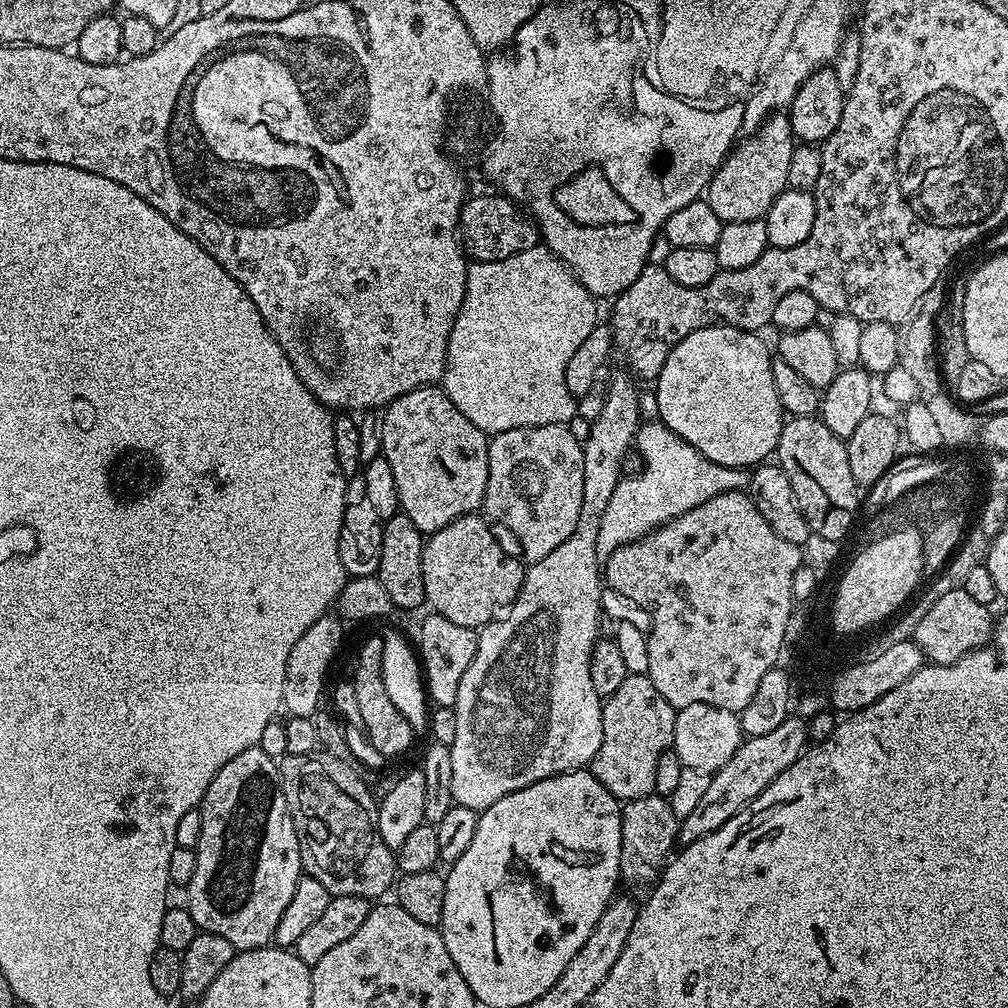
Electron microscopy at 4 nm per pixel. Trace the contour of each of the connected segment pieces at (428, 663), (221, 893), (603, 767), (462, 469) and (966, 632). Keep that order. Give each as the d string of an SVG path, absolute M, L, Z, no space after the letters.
M427 614L420 620L420 625L410 633L411 643L419 657L423 669L424 686L427 699L438 708L455 708L458 698L458 682L462 682L462 674L474 662L476 653L477 629L457 626L450 618L442 618L435 614Z
M259 746L242 750L242 754L230 758L230 762L214 774L214 782L210 782L199 809L202 834L195 849L197 865L186 887L186 907L190 918L194 918L199 931L226 938L233 949L247 950L271 945L278 922L282 922L282 914L286 906L290 906L290 898L294 898L294 890L302 875L300 843L282 794L277 761L267 756Z
M629 674L626 682L622 682L622 686L618 686L618 690L614 690L614 694L603 701L602 746L598 746L598 754L594 754L590 771L594 778L598 778L598 782L602 782L602 786L606 786L606 790L610 790L616 801L627 802L653 795L657 791L656 771L660 768L664 751L668 752L673 747L676 713L677 709L672 708L670 702L658 694L658 690L654 690L654 682L650 682L644 674Z
M429 386L410 390L383 409L384 417L380 420L379 451L390 462L390 470L394 470L394 486L398 486L398 502L400 512L418 526L418 530L431 534L442 530L459 516L473 515L483 505L486 494L486 478L488 477L488 441L489 437L454 402L450 402L443 387Z
M963 588L950 590L950 594L942 594L930 610L926 610L922 622L916 624L912 631L911 641L924 652L925 661L934 664L953 664L958 662L967 652L985 647L994 631L994 616L991 616L989 605L974 602L970 594Z

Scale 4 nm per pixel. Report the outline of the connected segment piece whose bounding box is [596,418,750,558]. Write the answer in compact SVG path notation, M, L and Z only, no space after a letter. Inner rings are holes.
M652 418L649 424L648 421L641 423L637 428L634 448L635 451L640 451L640 456L644 459L644 473L637 478L636 484L622 482L614 490L614 494L610 494L610 502L606 502L606 510L602 510L602 518L598 522L596 552L601 558L614 554L618 546L626 546L630 542L640 540L654 529L661 528L673 516L686 514L686 510L694 510L694 506L702 506L702 502L710 502L710 498L718 494L747 489L750 484L750 476L745 469L731 468L712 462L710 458L703 456L697 448L687 444L681 436L674 434L674 430L670 430L656 418Z

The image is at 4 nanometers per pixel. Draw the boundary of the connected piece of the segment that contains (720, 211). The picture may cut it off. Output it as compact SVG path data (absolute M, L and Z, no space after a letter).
M780 110L773 111L760 121L753 132L756 132L753 136L745 135L723 157L724 161L719 161L716 173L706 184L710 210L714 210L714 214L718 214L725 224L764 220L772 203L788 188L794 137L787 115Z

